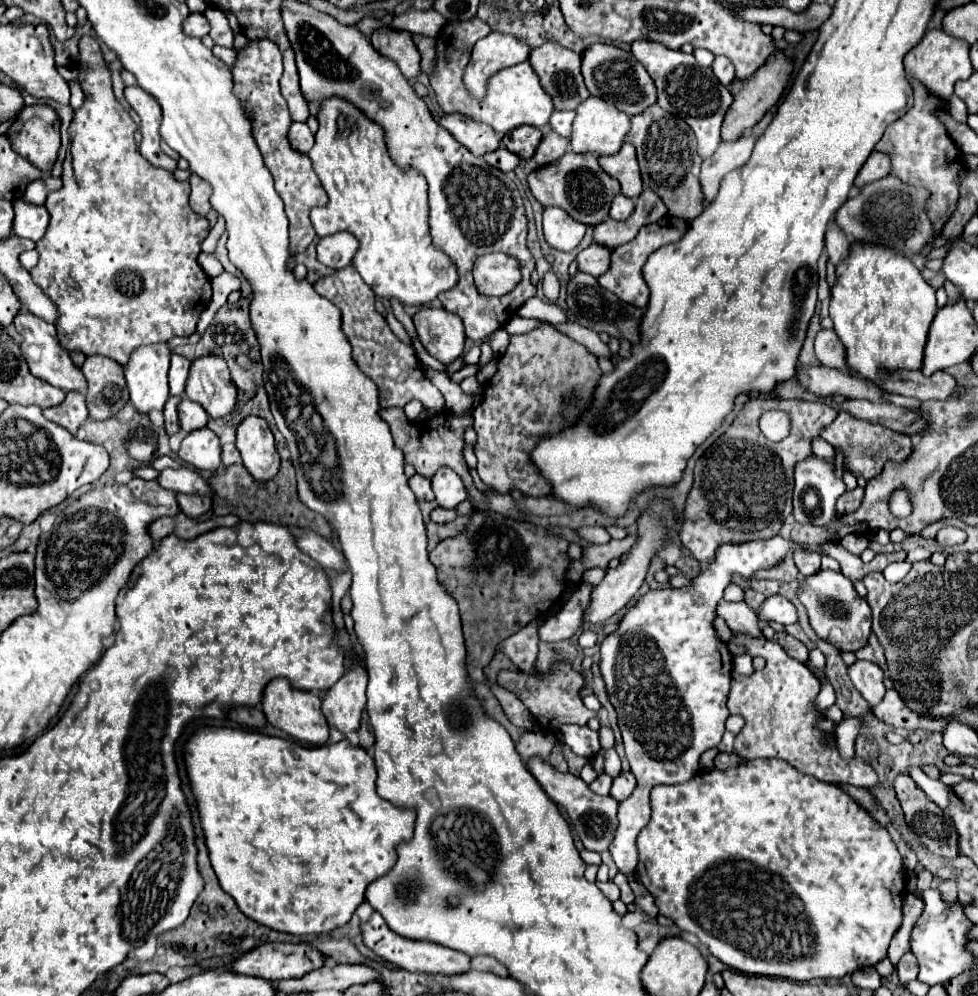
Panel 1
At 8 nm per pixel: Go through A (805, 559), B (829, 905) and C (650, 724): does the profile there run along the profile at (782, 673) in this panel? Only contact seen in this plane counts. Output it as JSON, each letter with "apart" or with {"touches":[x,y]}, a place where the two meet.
{"A":"apart","B":{"touches":[793,767]},"C":{"touches":[728,693]}}

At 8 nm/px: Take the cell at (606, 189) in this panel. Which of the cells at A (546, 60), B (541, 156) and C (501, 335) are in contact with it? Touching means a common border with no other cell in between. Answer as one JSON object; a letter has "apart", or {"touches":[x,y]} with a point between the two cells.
{"A":"apart","B":{"touches":[555,160]},"C":"apart"}

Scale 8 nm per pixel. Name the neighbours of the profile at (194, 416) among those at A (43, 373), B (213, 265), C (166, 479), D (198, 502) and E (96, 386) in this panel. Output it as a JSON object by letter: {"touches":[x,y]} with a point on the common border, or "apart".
{"A":"apart","B":"apart","C":"apart","D":"apart","E":"apart"}

